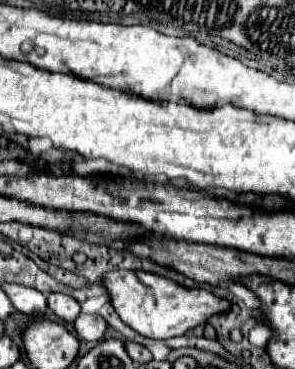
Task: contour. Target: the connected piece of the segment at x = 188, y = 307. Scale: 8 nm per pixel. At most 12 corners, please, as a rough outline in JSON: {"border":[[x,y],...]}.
{"border":[[141,270],[101,276],[119,318],[167,340],[229,300]]}

